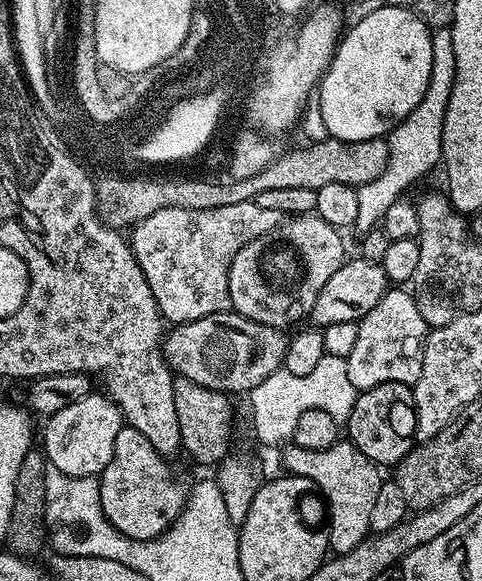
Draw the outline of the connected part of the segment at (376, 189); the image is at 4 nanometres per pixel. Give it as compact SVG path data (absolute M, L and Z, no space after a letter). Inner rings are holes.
M452 28L439 29L433 33L431 43L431 79L427 83L427 91L423 99L419 99L419 107L407 115L387 135L389 154L387 167L383 167L383 175L379 179L371 179L371 183L356 186L359 195L359 215L355 226L358 234L364 235L378 228L387 215L387 207L400 197L406 196L416 181L421 180L433 168L442 164L441 148L443 147L443 115L447 115L447 99L451 95L451 87L455 83L455 43Z

